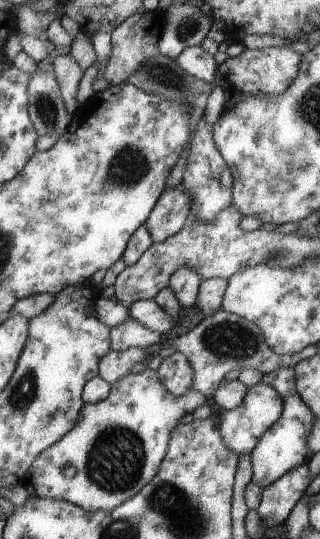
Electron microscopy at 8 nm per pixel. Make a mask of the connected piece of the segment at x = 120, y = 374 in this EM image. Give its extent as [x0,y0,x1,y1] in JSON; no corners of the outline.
[99,347,148,384]

